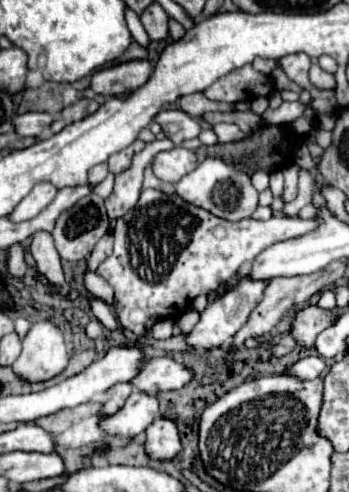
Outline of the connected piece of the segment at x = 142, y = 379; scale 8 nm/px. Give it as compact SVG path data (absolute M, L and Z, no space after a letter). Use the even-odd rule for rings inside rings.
M169 357L147 359L139 373L131 379L131 385L137 391L157 395L157 391L173 391L181 389L191 379L191 371Z

